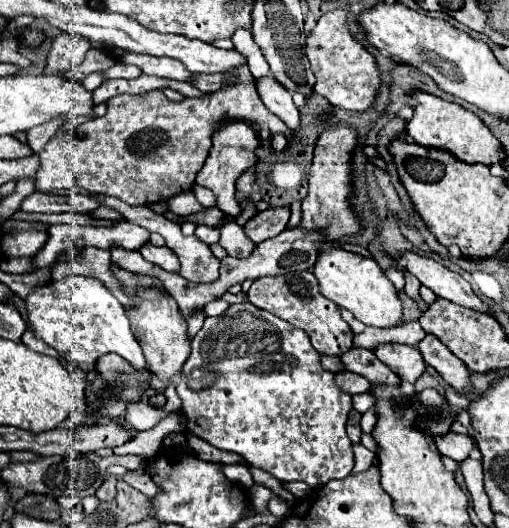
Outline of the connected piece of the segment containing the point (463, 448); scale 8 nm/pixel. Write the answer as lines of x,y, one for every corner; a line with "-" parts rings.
444,433
434,437
434,445
440,451
440,455
450,457
454,461
464,461
474,445
470,435
458,435
458,433

